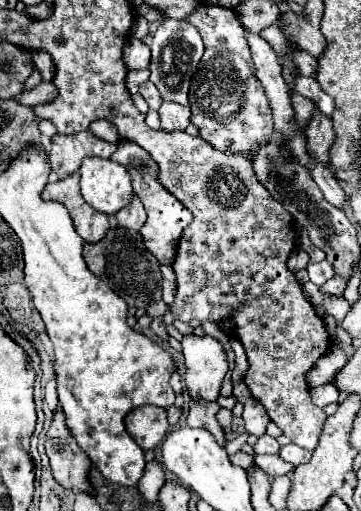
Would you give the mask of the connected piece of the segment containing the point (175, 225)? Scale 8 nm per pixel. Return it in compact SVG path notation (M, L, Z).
M120 140L118 150L112 154L112 160L126 166L126 170L130 172L130 178L132 178L134 192L140 196L140 200L146 208L148 218L146 218L144 226L140 228L140 234L144 238L144 246L158 258L160 264L170 266L174 262L174 256L176 256L176 246L178 246L180 234L182 234L184 226L188 226L192 220L190 212L178 200L174 200L174 196L164 192L166 188L162 188L162 184L158 184L158 180L156 180L158 166L154 164L154 160L150 158L150 154L146 150L138 148L138 144L134 144L130 140Z

